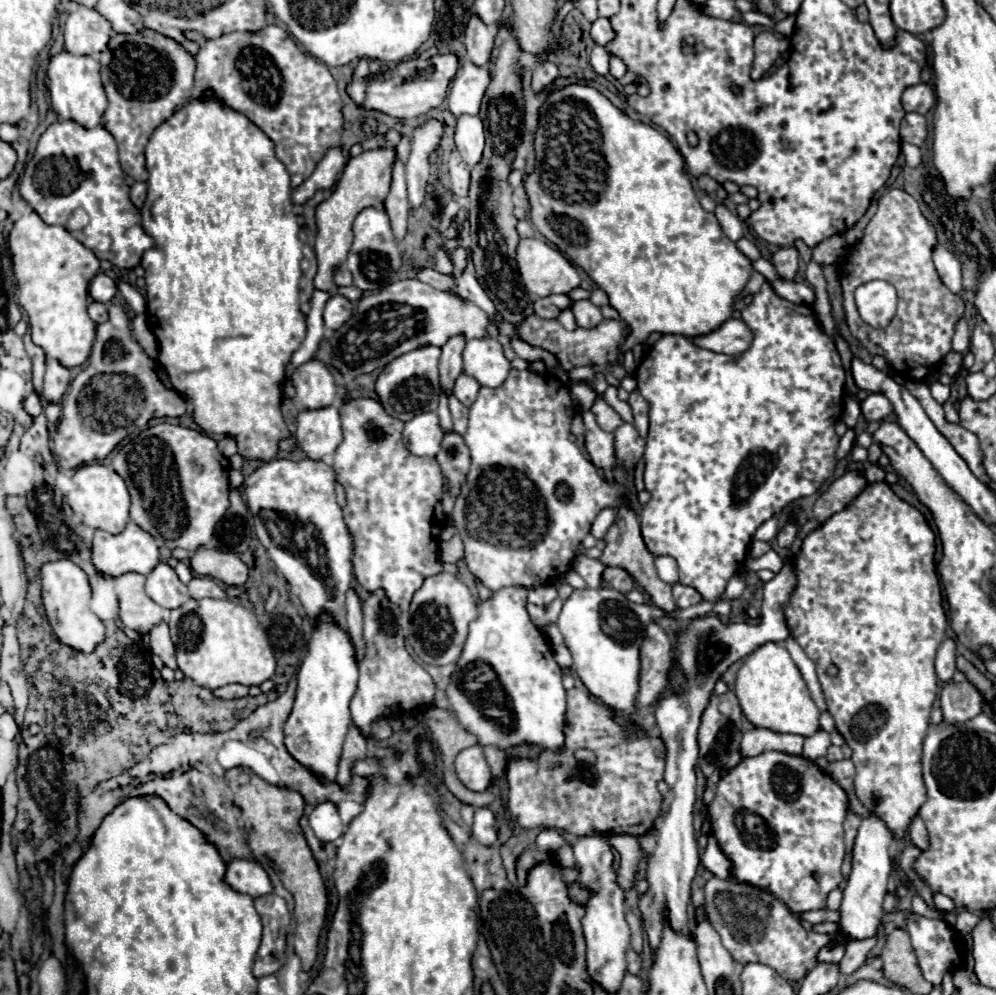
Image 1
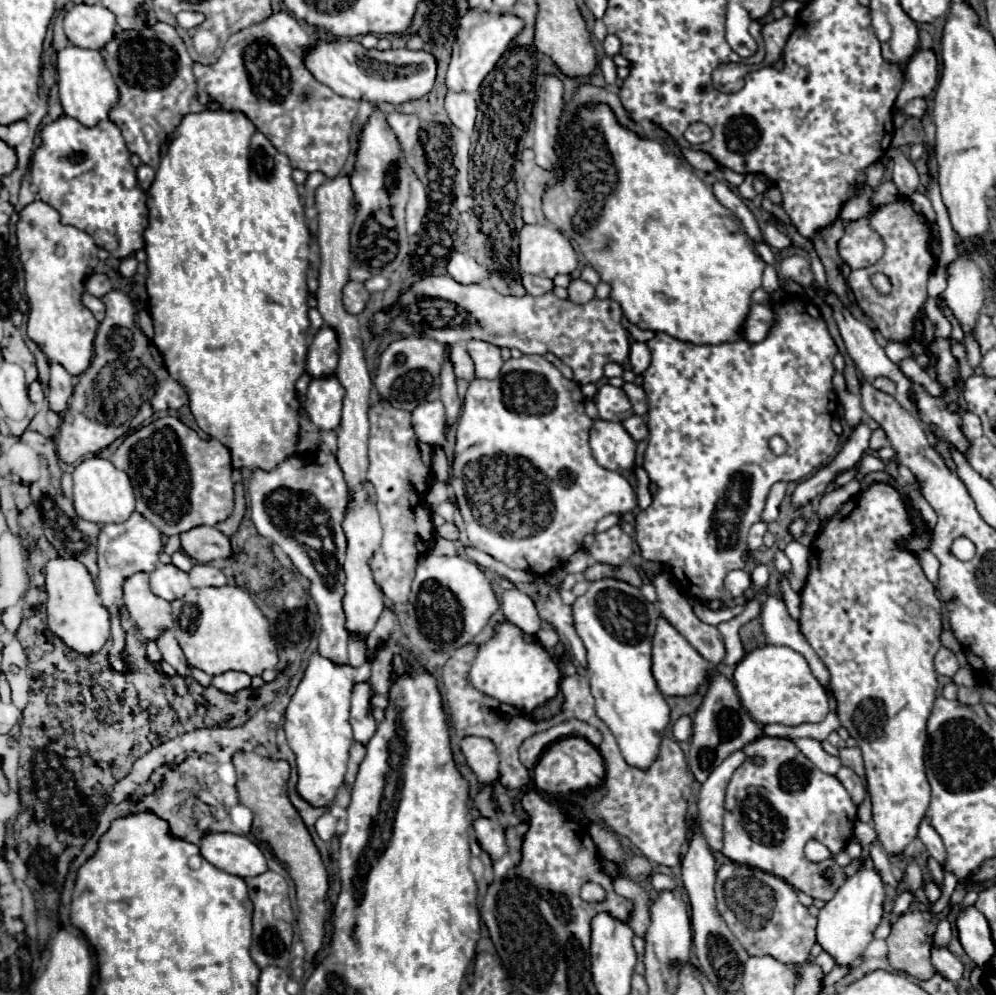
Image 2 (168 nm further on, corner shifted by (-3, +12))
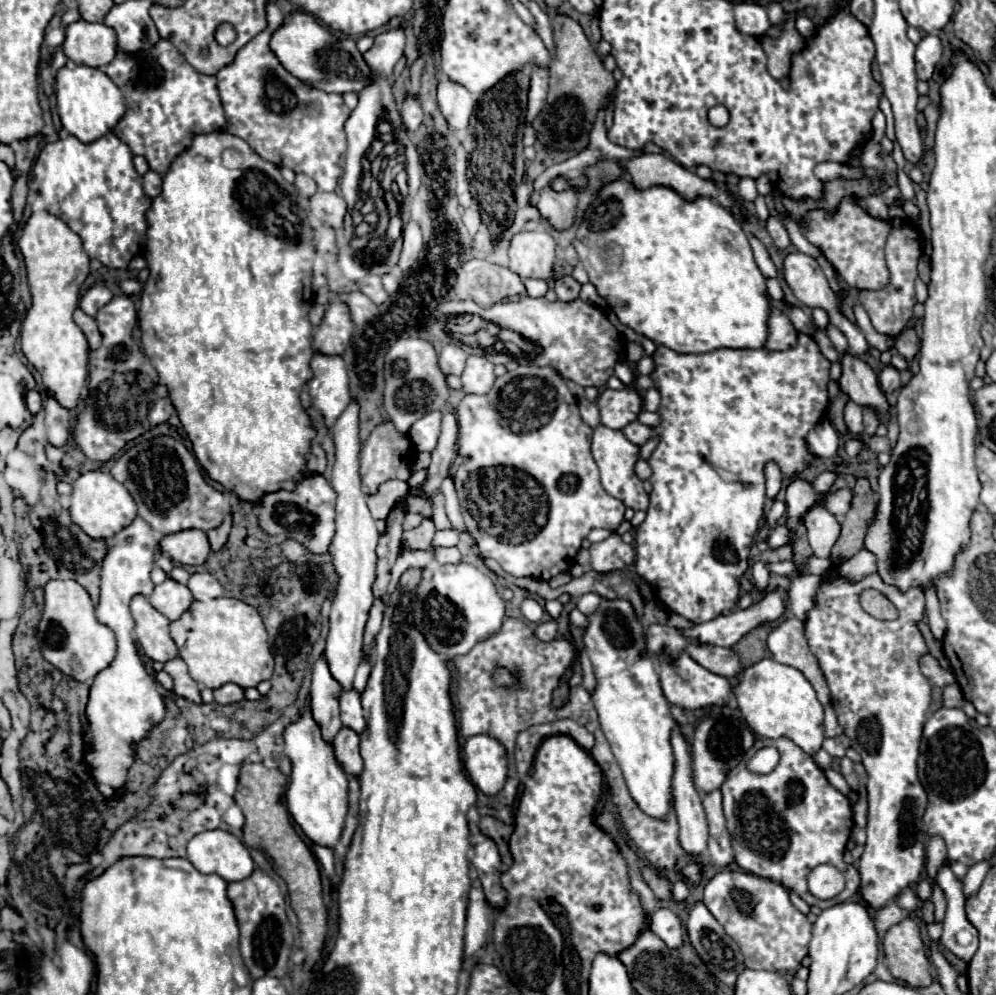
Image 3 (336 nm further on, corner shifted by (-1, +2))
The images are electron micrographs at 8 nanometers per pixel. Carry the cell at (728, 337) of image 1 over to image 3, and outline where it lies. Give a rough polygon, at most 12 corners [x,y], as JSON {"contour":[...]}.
{"contour":[[775,308],[769,316],[767,350],[787,350],[797,330],[787,314]]}

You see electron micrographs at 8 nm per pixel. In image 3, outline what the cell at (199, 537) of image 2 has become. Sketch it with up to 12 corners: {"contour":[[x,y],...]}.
{"contour":[[183,530],[161,540],[179,564],[203,566],[211,556],[203,530]]}

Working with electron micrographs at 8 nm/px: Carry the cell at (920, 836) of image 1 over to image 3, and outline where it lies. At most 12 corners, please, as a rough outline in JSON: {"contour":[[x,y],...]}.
{"contour":[[941,866],[935,884],[947,898],[943,944],[969,962],[979,946],[967,920],[963,884]]}

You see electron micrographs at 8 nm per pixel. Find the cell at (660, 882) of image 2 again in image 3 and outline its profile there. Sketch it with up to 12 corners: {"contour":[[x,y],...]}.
{"contour":[[682,879],[672,886],[674,901],[686,900],[689,896],[688,884]]}

